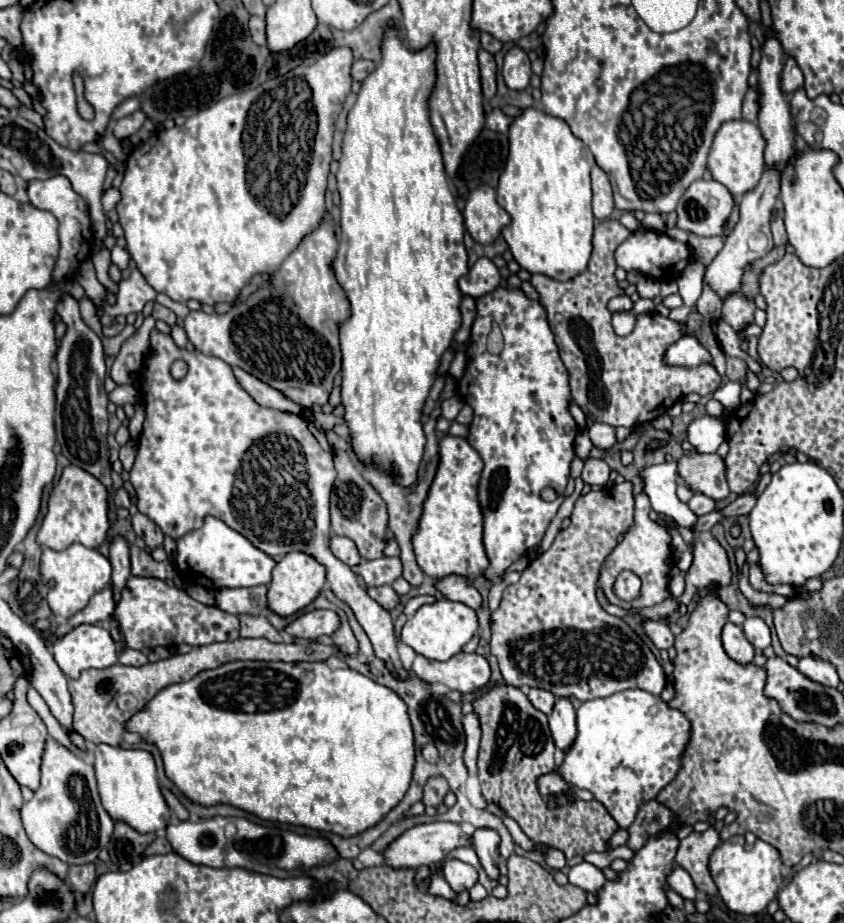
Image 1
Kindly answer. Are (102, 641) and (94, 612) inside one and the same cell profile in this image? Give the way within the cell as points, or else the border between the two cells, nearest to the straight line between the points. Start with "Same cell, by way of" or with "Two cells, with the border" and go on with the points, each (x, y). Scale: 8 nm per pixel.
Two cells, with the border (54, 637), (64, 636), (64, 634), (67, 634), (68, 632), (70, 632), (71, 629), (76, 628), (76, 626), (79, 626), (80, 624), (104, 624)

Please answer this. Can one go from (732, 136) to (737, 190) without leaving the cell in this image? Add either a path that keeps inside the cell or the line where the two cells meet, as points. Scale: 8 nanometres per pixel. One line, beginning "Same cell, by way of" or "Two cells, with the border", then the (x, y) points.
Same cell, by way of (743, 182)

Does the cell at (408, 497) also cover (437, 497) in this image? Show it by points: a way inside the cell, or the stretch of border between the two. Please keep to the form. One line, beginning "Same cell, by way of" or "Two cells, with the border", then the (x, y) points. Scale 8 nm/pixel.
Two cells, with the border (426, 577), (424, 571), (418, 566), (412, 540), (413, 535), (419, 530), (423, 505), (428, 497), (428, 492), (436, 477), (439, 466), (440, 436)

